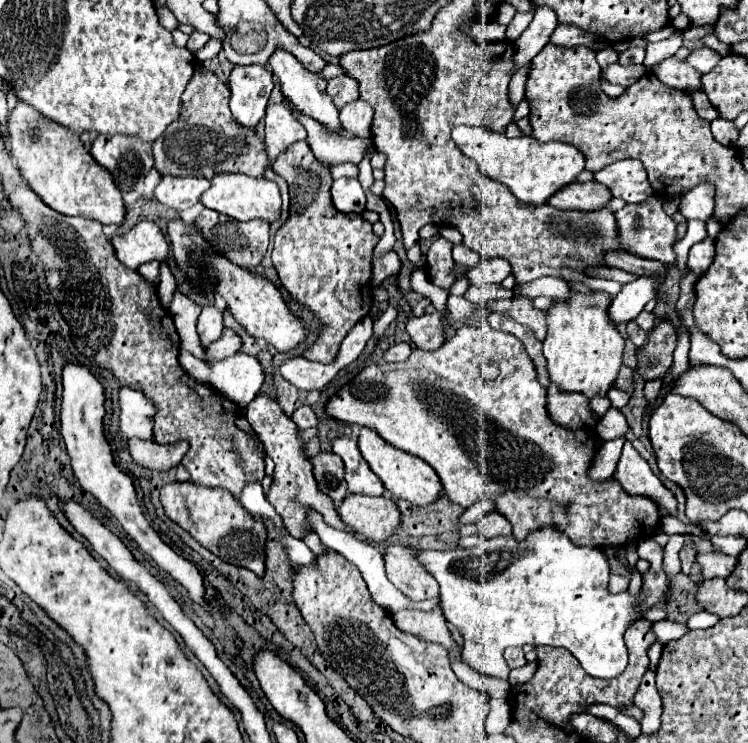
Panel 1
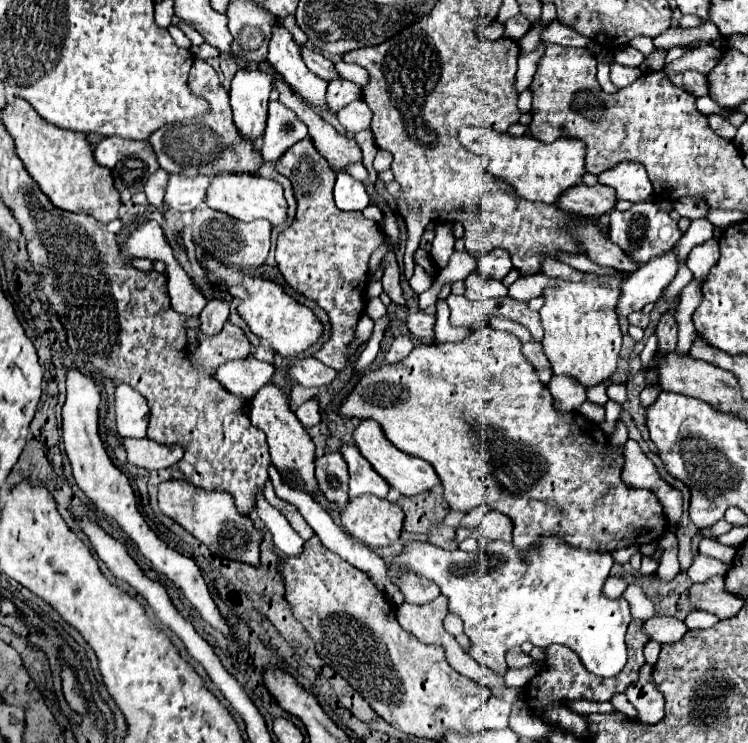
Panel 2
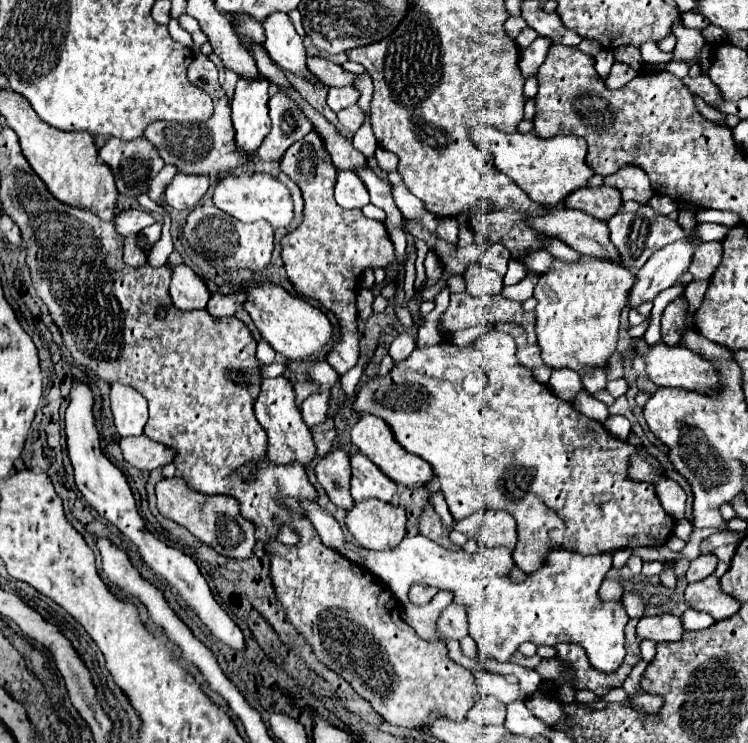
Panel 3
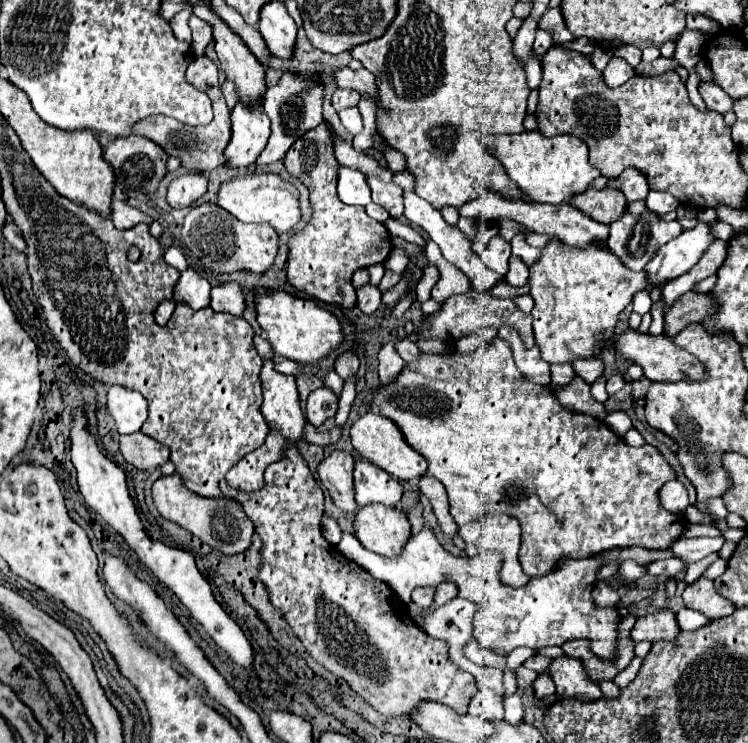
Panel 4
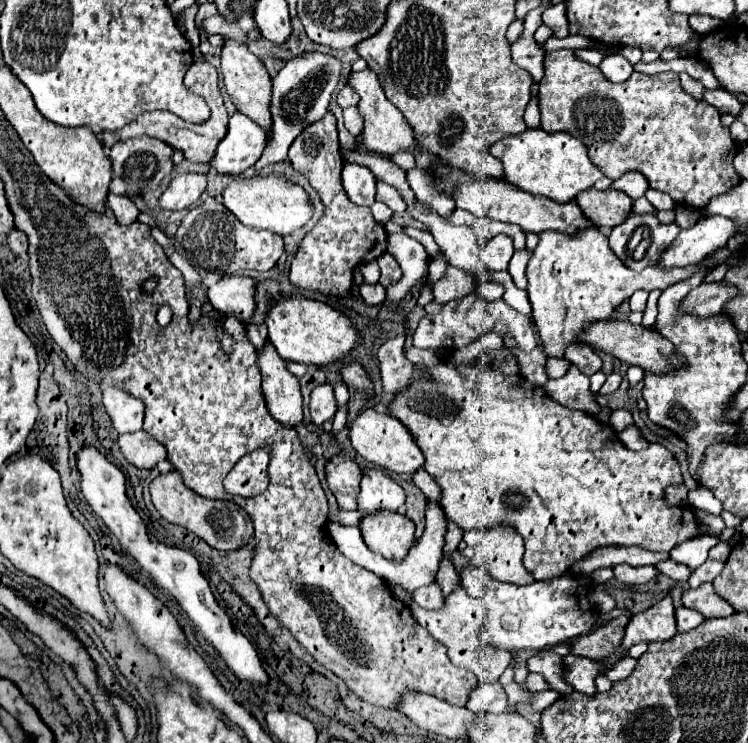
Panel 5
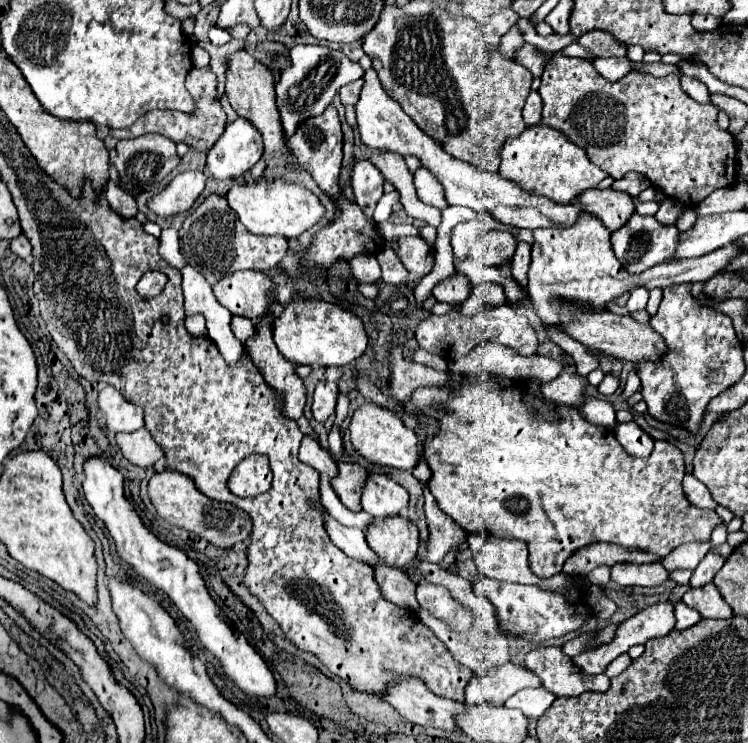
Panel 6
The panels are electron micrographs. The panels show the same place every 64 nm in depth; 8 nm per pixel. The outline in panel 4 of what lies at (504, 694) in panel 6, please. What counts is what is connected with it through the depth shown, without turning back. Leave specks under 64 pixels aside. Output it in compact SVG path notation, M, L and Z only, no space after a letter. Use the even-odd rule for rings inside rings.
M546 674L546 676L538 676L538 680L534 682L534 694L538 696L538 698L544 698L544 696L552 696L552 694L556 694L556 686L554 686L554 682L552 682L552 678ZM478 690L476 696L470 700L468 714L486 722L498 722L504 716L504 698L488 690Z

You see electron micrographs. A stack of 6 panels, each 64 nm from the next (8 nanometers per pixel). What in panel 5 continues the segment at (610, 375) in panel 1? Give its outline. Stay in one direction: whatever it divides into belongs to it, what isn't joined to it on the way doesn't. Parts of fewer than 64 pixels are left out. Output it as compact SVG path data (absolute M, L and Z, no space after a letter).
M588 228L580 236L560 236L560 232L542 232L540 244L528 262L528 296L532 302L532 320L546 356L564 358L566 346L580 344L580 334L594 322L610 320L612 312L628 300L636 290L664 290L674 282L692 276L700 264L684 268L684 272L656 272L656 266L644 272L624 268L616 254L608 248L604 230Z

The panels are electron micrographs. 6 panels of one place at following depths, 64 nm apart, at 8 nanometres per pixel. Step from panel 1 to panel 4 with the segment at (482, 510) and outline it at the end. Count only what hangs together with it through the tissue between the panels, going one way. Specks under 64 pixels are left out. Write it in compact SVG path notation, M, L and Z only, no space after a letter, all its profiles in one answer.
M472 520L464 526L458 526L458 534L464 538L464 542L476 542L478 534L480 534L480 522Z

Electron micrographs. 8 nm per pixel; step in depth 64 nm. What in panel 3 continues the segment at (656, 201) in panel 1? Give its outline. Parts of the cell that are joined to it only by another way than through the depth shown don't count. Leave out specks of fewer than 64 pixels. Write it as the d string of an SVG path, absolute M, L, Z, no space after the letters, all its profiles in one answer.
M640 206L640 210L636 210L636 212L616 212L608 220L608 228L610 228L610 240L618 248L620 256L622 256L622 264L628 270L640 268L640 264L644 264L644 260L648 260L648 256L652 256L666 244L676 242L686 236L686 232L678 226L678 222L654 212L650 206Z

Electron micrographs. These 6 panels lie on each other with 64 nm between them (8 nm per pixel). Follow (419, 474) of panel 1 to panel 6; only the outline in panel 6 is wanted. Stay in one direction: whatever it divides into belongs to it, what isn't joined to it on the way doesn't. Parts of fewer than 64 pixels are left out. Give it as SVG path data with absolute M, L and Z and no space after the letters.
M370 402L360 406L352 416L350 434L352 434L352 446L372 464L390 466L398 470L412 470L422 458L416 434L402 424L402 418L396 412L388 408L382 408Z

